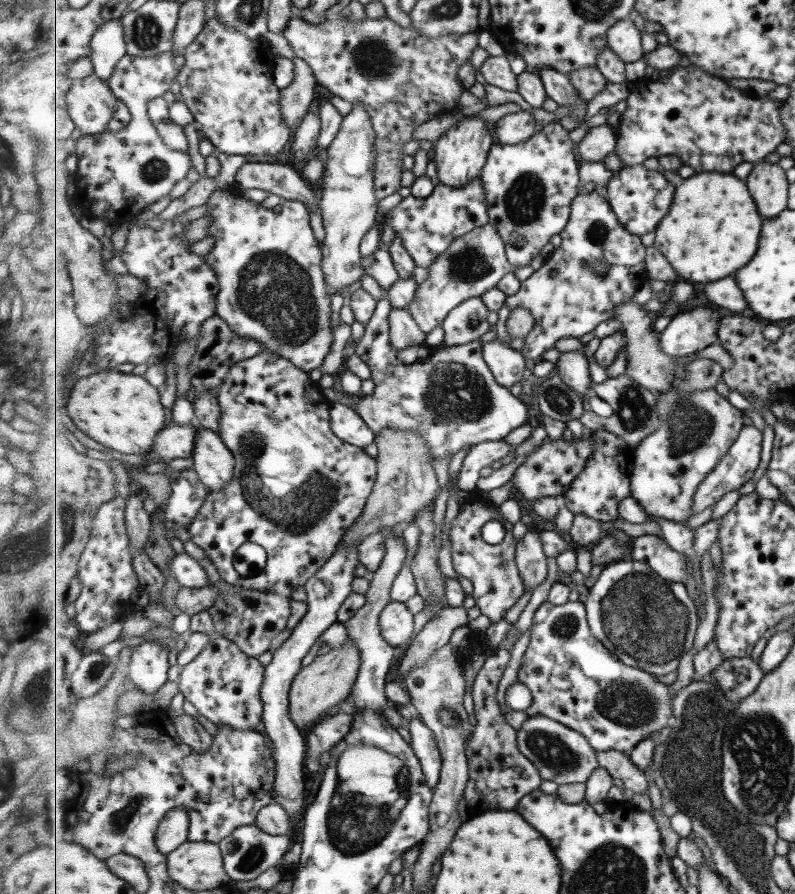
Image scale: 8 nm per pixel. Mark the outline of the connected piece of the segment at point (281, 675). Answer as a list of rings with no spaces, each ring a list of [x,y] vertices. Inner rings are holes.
[[[340,547],[336,554],[328,560],[323,568],[305,584],[308,602],[307,614],[294,628],[290,637],[274,651],[273,659],[265,666],[264,684],[261,696],[264,702],[263,732],[273,746],[274,760],[276,762],[276,788],[275,802],[288,809],[292,822],[302,820],[305,808],[305,780],[308,776],[306,769],[306,756],[308,754],[308,741],[305,733],[293,722],[290,715],[290,692],[293,682],[300,675],[303,668],[303,658],[311,652],[319,636],[333,626],[338,620],[338,612],[344,602],[353,594],[353,583],[356,579],[355,568],[360,562],[360,552],[357,547],[345,550]]]

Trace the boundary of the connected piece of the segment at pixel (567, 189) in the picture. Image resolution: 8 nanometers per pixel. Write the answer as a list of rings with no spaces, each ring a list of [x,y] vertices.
[[[557,120],[551,121],[549,124],[545,125],[540,131],[537,131],[527,142],[522,142],[521,144],[503,144],[501,142],[494,143],[492,150],[488,156],[488,163],[484,166],[484,171],[481,176],[485,184],[485,192],[488,195],[488,205],[489,205],[489,216],[491,224],[496,225],[497,230],[503,237],[506,244],[506,252],[508,253],[508,259],[512,261],[512,265],[515,266],[527,266],[531,264],[531,260],[535,256],[539,255],[539,252],[543,250],[543,246],[549,244],[549,240],[555,236],[555,234],[560,235],[564,231],[564,228],[568,226],[568,222],[572,216],[572,204],[573,200],[579,195],[579,186],[581,186],[580,180],[580,165],[581,162],[578,157],[578,145],[571,140],[569,136],[569,130],[563,128]]]

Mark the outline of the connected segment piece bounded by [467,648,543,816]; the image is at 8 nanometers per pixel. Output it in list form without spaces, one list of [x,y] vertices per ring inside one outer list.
[[[497,648],[489,654],[483,668],[473,683],[473,701],[475,704],[476,727],[469,739],[469,764],[471,776],[483,778],[483,788],[473,788],[475,798],[469,800],[467,814],[479,816],[489,810],[515,810],[515,806],[527,794],[541,788],[543,778],[540,770],[520,751],[518,731],[510,726],[503,717],[497,702],[497,688],[511,660],[510,650]]]

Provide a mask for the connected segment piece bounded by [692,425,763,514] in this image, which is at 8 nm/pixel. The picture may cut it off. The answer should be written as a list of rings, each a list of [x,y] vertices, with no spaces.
[[[744,426],[739,439],[733,443],[733,447],[729,450],[728,455],[721,460],[716,471],[708,476],[703,483],[700,484],[699,490],[696,492],[695,503],[692,506],[692,512],[699,514],[705,508],[711,508],[715,502],[719,502],[725,494],[739,490],[743,484],[750,482],[755,474],[755,470],[759,468],[761,462],[761,444],[763,444],[763,432],[753,426]]]

